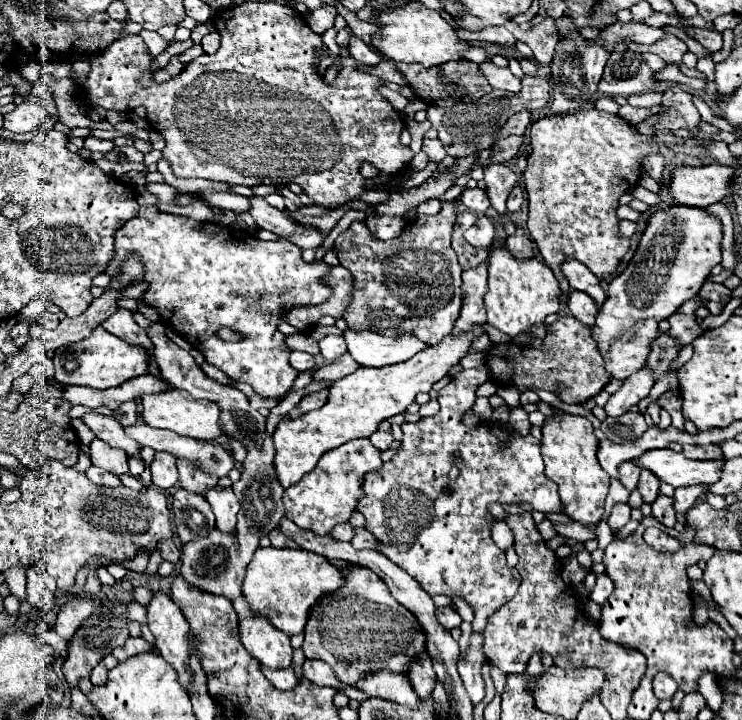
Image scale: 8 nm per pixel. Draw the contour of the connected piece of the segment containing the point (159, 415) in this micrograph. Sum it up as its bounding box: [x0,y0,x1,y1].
[142,389,222,439]

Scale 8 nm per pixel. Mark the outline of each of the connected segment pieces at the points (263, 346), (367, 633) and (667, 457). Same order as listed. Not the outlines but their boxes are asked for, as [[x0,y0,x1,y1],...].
[[106,205,330,399],[302,565,426,685],[634,449,720,487]]

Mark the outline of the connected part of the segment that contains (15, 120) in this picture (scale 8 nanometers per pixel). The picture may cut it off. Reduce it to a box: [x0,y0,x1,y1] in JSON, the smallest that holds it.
[4,101,48,133]

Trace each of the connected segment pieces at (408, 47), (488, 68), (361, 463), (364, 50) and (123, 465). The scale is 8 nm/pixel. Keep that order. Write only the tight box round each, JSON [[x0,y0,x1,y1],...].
[[372,1,468,67],[480,61,522,93],[284,439,380,535],[350,35,382,65],[90,439,128,475]]

